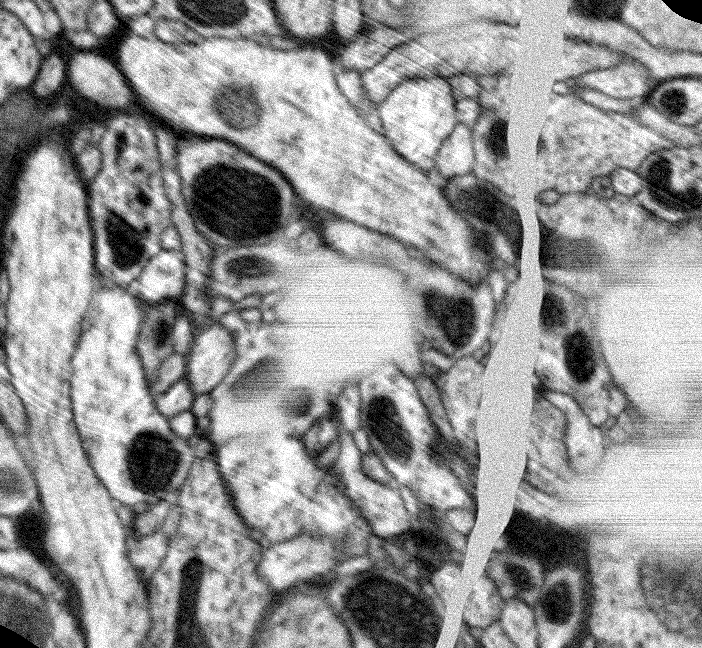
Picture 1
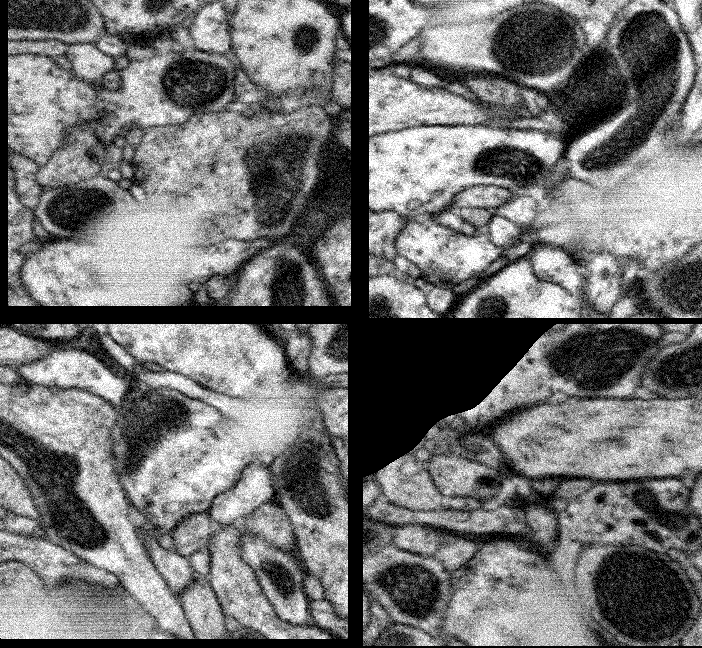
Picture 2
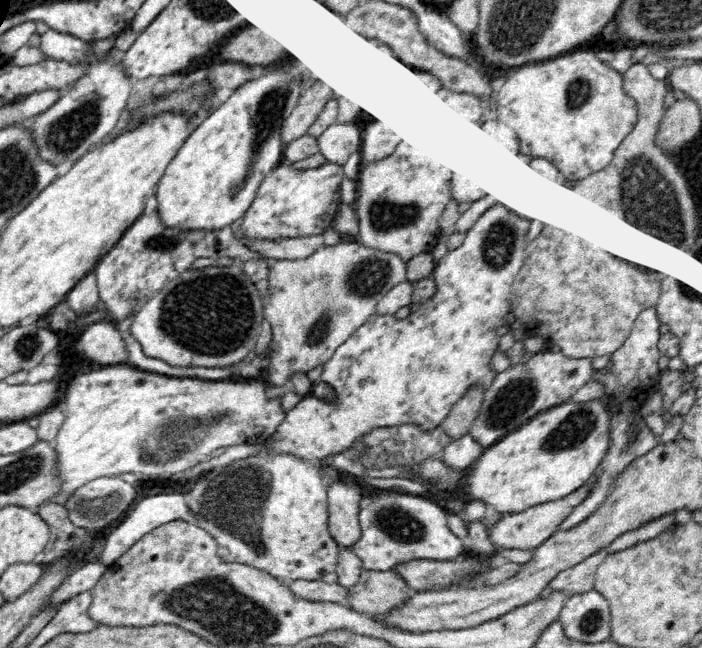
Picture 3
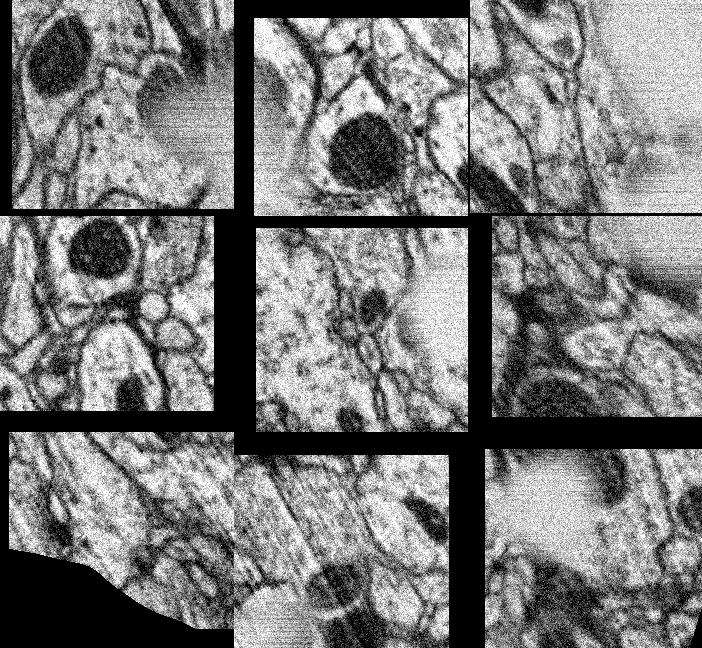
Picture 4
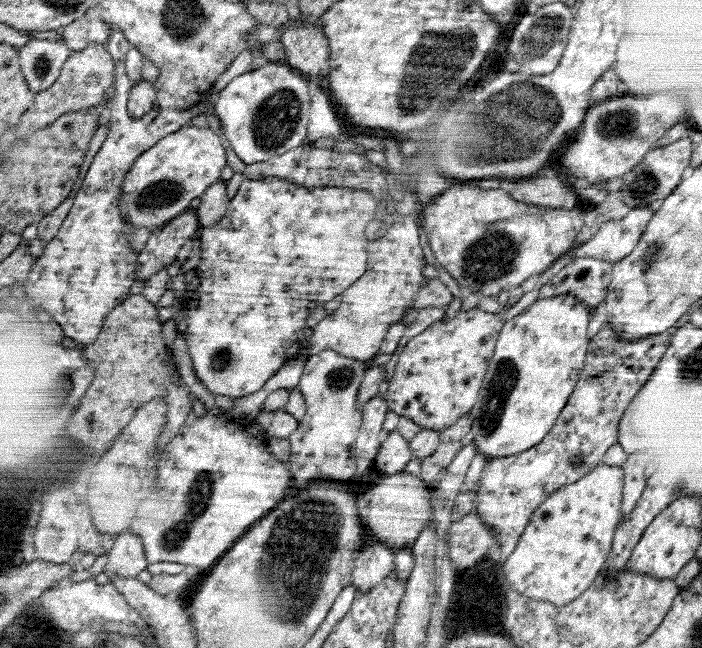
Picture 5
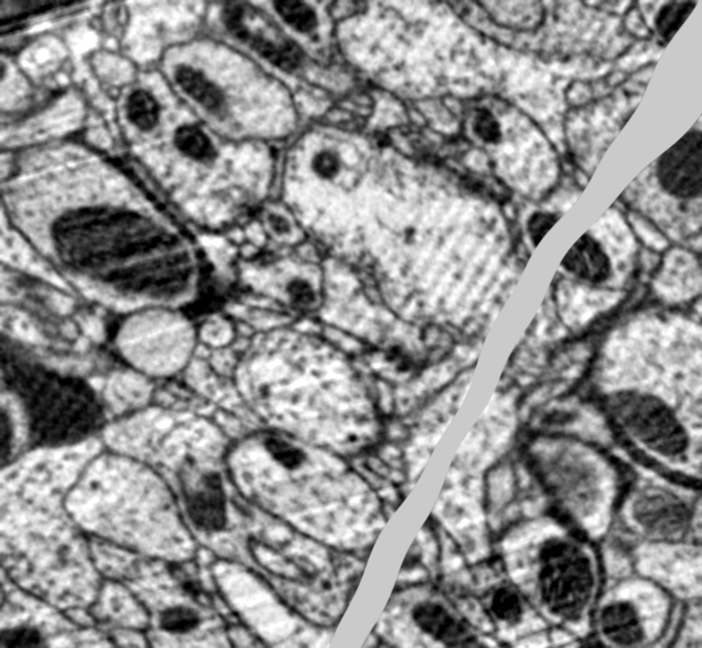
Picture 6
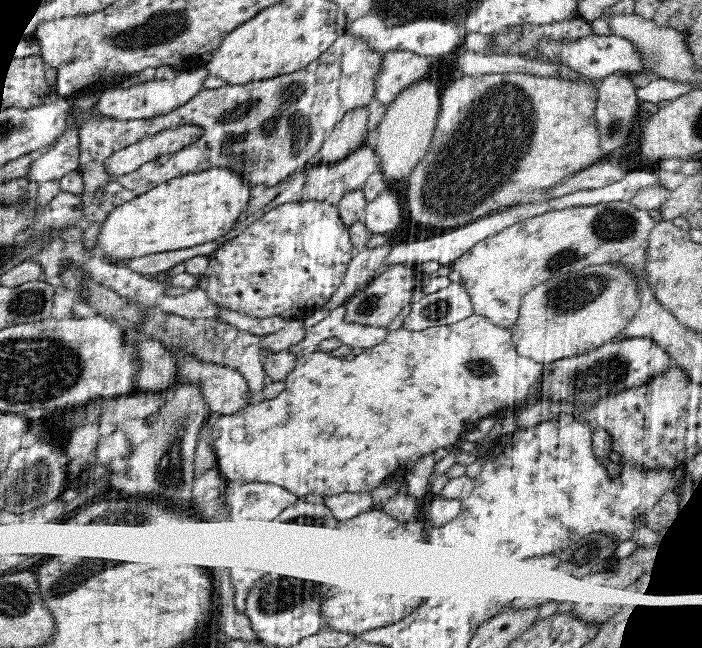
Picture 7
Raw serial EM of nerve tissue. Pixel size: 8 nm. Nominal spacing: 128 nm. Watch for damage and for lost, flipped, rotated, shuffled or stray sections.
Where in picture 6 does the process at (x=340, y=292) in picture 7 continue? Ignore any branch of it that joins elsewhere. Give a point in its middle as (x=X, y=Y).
(x=261, y=320)

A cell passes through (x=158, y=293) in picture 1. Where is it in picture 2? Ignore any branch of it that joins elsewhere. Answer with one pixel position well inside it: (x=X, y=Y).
(x=373, y=234)

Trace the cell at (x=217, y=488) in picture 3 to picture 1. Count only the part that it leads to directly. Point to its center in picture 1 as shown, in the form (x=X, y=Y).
(x=418, y=114)

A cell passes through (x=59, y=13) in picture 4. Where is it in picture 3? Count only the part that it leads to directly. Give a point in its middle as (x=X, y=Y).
(x=174, y=575)

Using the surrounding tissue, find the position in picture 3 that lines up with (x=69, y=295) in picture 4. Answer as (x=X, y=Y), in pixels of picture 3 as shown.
(x=433, y=536)

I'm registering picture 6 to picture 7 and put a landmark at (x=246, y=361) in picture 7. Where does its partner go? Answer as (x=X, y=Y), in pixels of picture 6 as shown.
(x=441, y=375)

